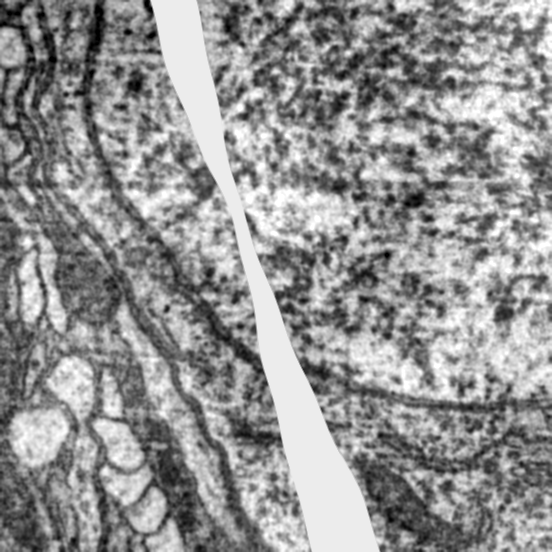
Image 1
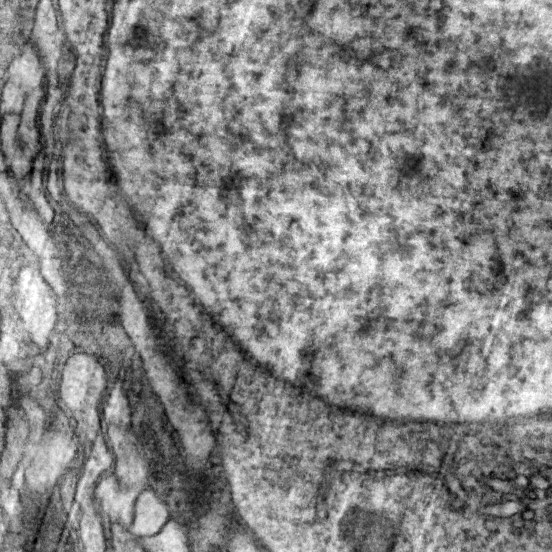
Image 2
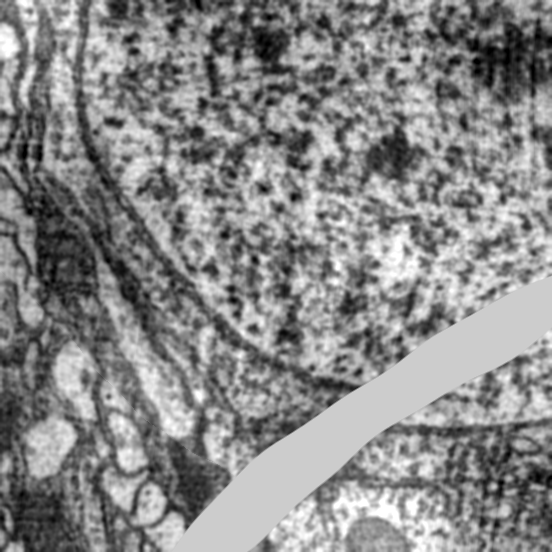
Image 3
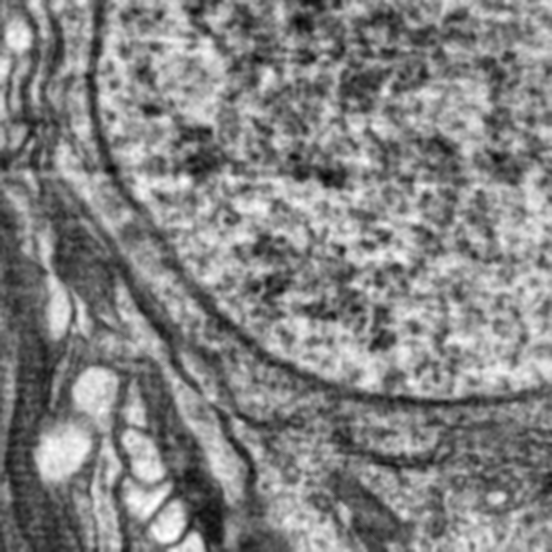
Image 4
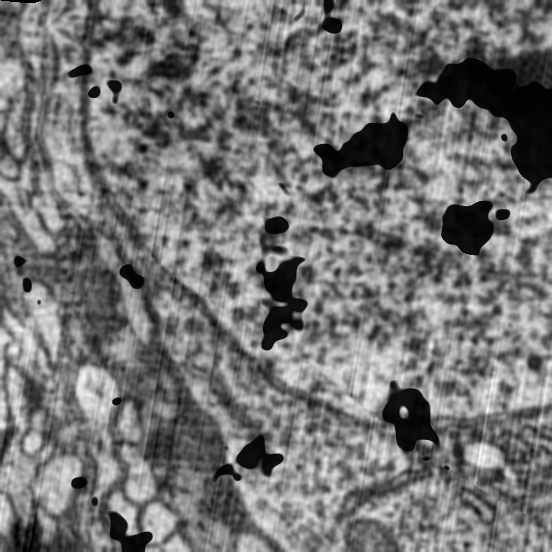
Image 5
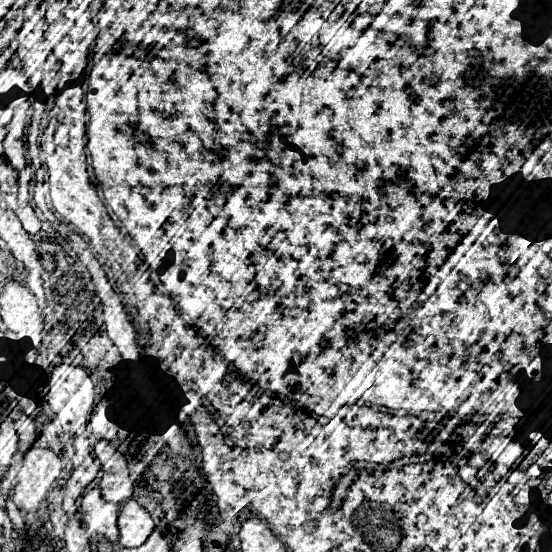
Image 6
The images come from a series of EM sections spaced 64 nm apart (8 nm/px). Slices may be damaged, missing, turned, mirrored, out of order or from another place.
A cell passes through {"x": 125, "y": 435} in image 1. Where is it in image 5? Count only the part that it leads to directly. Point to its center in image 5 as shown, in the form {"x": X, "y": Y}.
{"x": 140, "y": 487}

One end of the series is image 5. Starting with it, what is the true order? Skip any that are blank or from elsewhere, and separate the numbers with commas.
5, 6, 2, 3, 4, 1

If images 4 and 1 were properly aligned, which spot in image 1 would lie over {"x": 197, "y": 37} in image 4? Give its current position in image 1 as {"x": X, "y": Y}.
{"x": 228, "y": 44}

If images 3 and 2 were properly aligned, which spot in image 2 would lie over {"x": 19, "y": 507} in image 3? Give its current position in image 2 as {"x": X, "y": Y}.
{"x": 16, "y": 510}

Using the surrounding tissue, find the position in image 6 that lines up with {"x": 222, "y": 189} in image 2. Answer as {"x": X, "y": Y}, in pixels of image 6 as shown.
{"x": 209, "y": 199}

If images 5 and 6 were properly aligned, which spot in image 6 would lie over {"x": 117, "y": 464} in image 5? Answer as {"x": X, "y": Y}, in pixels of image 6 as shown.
{"x": 92, "y": 467}

